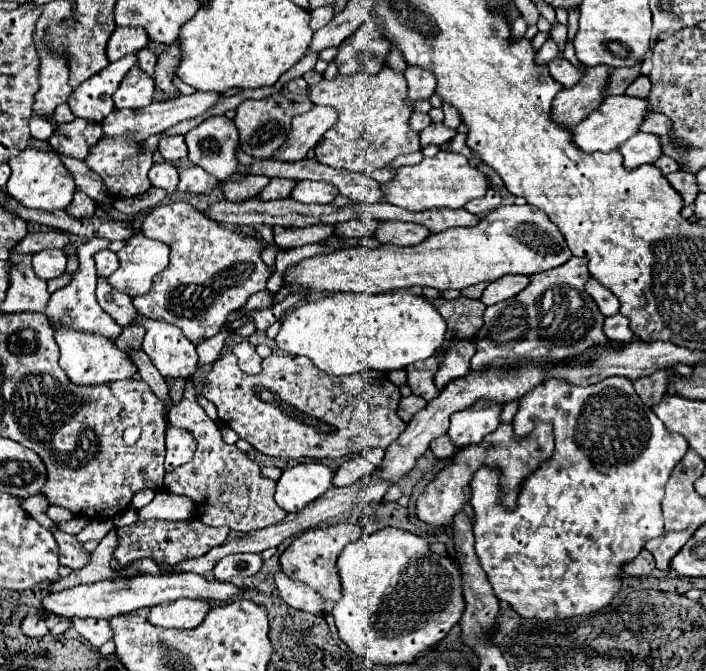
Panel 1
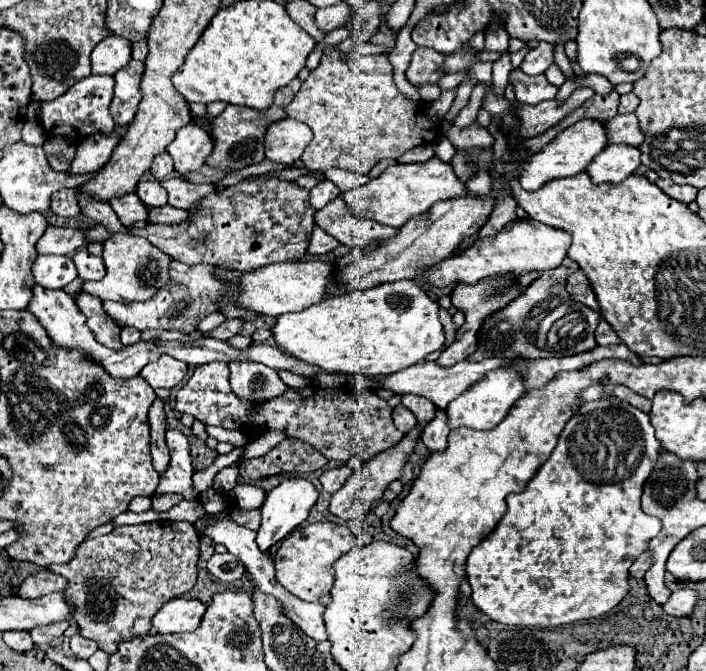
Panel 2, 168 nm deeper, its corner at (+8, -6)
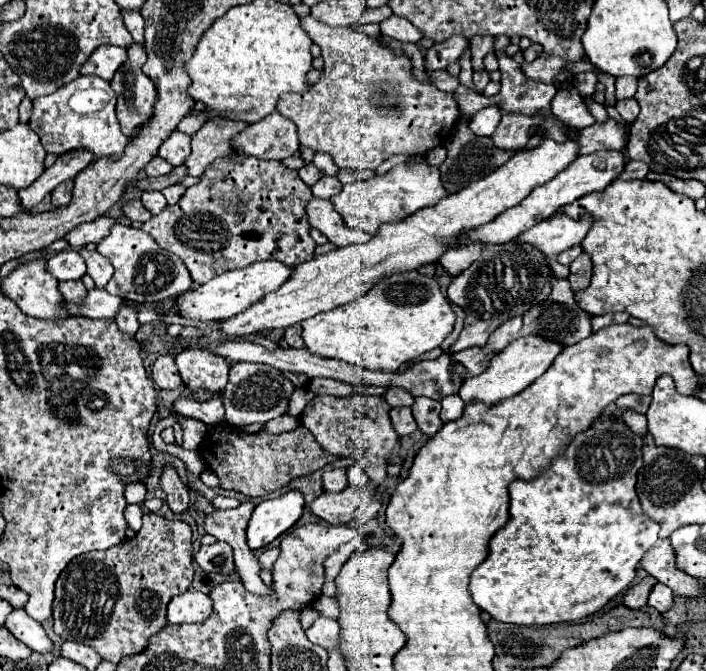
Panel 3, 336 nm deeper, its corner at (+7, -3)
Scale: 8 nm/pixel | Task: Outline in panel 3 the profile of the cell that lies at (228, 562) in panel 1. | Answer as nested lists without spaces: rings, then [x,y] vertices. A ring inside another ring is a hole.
[[[214,542],[212,546],[202,546],[198,550],[198,554],[194,556],[194,560],[206,572],[218,572],[218,574],[232,574],[234,572],[232,548],[224,542]]]

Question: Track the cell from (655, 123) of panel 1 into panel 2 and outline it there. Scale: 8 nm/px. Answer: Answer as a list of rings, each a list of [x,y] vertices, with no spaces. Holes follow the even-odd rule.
[[[635,113],[615,115],[611,121],[605,121],[605,125],[607,125],[607,145],[623,143],[639,147],[643,141],[643,133],[639,129]]]

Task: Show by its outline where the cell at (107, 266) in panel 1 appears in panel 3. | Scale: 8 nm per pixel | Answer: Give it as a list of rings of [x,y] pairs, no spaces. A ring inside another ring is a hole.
[[[82,248],[80,250],[80,256],[84,258],[84,262],[88,266],[88,274],[92,276],[92,280],[96,282],[96,286],[98,288],[104,288],[106,282],[112,278],[112,272],[114,272],[112,264],[100,252],[96,252],[96,250],[90,252],[90,250]]]

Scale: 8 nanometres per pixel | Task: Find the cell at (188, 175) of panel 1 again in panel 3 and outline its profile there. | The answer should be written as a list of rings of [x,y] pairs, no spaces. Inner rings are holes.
[[[176,184],[176,186],[168,186],[168,188],[164,188],[162,190],[162,194],[166,196],[166,200],[168,200],[168,204],[176,204],[178,200],[180,200],[180,196],[184,194],[184,186],[180,186],[180,184]]]

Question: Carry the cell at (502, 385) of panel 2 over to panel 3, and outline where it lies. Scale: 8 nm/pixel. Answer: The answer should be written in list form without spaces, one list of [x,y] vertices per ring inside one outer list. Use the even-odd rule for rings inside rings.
[[[520,338],[512,342],[508,350],[496,354],[496,358],[490,360],[490,366],[482,374],[466,378],[458,394],[460,398],[464,398],[466,404],[482,402],[484,406],[496,406],[498,402],[520,394],[520,390],[524,390],[528,384],[540,378],[550,368],[550,364],[560,354],[560,350],[562,346],[556,346],[556,342],[548,342],[544,338]]]

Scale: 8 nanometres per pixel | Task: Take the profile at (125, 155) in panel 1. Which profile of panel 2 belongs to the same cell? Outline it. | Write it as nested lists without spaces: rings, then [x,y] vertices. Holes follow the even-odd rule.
[[[129,193],[119,199],[111,199],[111,207],[125,227],[131,227],[133,223],[147,219],[147,207],[139,201],[135,193]]]

